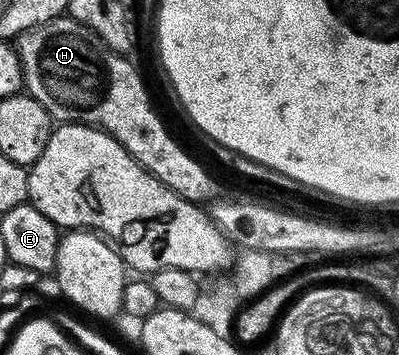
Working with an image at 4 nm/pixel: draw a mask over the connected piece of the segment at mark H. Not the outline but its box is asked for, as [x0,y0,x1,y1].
[17,17,221,205]

